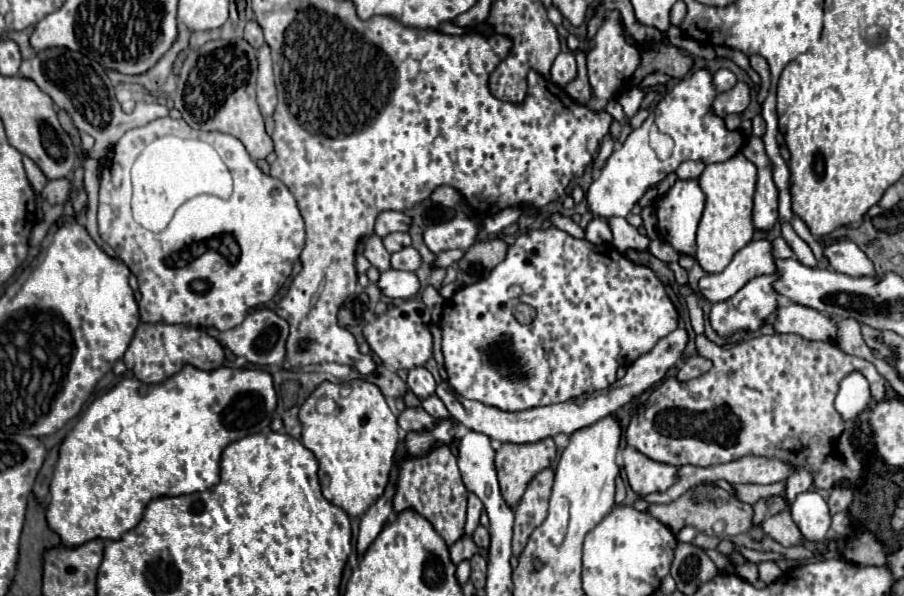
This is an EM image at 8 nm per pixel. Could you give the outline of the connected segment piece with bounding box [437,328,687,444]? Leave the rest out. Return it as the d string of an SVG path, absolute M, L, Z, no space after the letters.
M677 328L671 334L667 334L665 338L661 338L655 348L637 358L623 380L617 380L613 386L601 390L601 392L591 392L591 394L583 394L581 398L573 398L569 402L561 402L561 404L551 404L551 406L541 406L541 408L529 408L529 410L521 410L521 412L503 412L499 408L493 406L485 406L477 400L467 400L461 396L461 402L457 400L455 392L451 390L451 386L443 380L441 384L437 384L437 396L443 400L443 404L447 406L447 410L451 412L451 416L467 426L469 430L487 434L489 438L495 438L499 442L513 442L513 444L527 444L527 442L537 442L543 440L547 436L555 436L557 432L565 432L565 434L573 434L581 428L587 428L591 424L595 424L597 420L613 414L617 408L621 408L623 404L627 404L631 398L639 396L641 392L645 392L647 388L655 386L669 368L673 368L673 364L679 362L683 348L687 344L687 332Z

